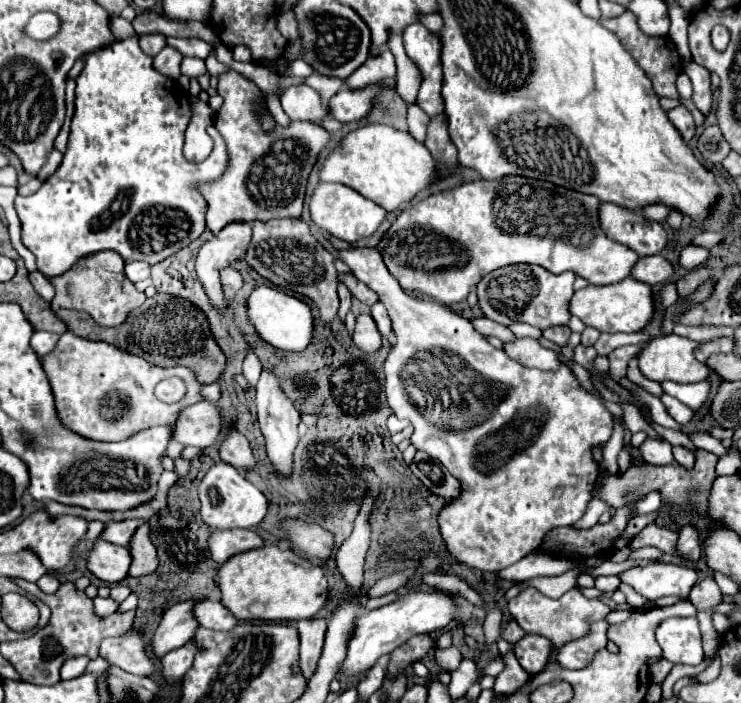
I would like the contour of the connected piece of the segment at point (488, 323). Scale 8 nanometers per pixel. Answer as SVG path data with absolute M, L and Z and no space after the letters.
M480 316L480 318L474 318L472 324L474 324L474 328L476 328L482 336L496 336L496 338L500 338L502 342L510 342L510 340L514 340L512 332L510 332L506 326L498 324L498 322L490 320L490 318Z

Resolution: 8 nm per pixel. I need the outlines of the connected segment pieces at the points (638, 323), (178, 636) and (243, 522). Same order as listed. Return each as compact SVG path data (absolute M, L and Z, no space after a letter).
M626 278L618 284L608 286L586 286L574 292L570 302L570 314L578 316L586 326L594 326L600 332L640 332L654 318L652 286Z
M202 598L178 602L164 612L160 626L154 632L154 640L152 640L152 648L154 648L156 658L162 658L166 652L180 648L184 642L194 638L194 630L198 628L198 622L196 622L196 618L192 618L190 610L200 600Z
M226 462L214 464L208 470L208 474L202 478L198 486L198 492L200 492L200 514L210 528L216 530L254 528L266 516L266 508L268 508L266 496L254 484L250 484L234 466Z

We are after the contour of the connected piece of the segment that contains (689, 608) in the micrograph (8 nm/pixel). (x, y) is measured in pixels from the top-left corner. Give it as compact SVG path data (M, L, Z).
M680 600L674 606L666 606L668 616L696 616L696 608L688 600Z

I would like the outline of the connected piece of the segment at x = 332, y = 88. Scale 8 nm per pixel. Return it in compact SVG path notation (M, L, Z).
M322 74L308 76L306 78L306 84L312 86L324 100L330 100L344 86L344 82L340 78L324 78Z

